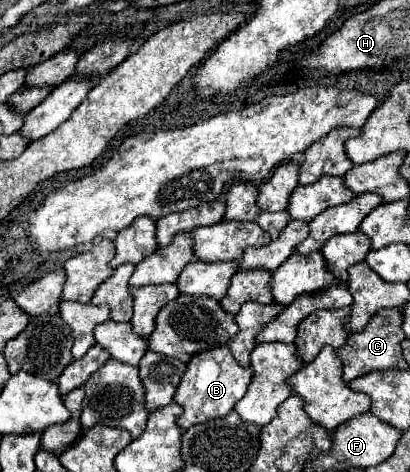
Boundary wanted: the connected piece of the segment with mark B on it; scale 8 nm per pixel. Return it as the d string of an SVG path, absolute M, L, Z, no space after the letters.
M218 346L212 350L204 350L196 354L188 362L188 370L182 376L182 382L174 394L174 402L178 402L184 412L178 418L180 428L190 428L210 418L220 418L232 412L236 402L246 394L248 384L252 382L252 368L242 368L228 346Z

